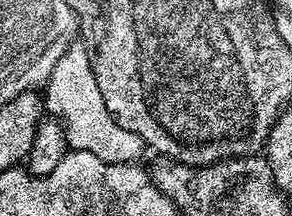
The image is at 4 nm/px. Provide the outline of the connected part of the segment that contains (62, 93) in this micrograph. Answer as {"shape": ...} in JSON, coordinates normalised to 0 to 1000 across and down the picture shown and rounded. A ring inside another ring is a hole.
{"shape":[[[257,181],[205,264],[205,292],[178,329],[151,398],[151,505],[175,546],[195,551],[226,606],[226,667],[243,694],[301,699],[370,755],[483,750],[486,704],[507,681],[479,625],[438,606],[390,560],[390,537],[356,486],[342,440],[342,384],[329,384],[322,315],[308,287],[312,231],[277,185]]]}

